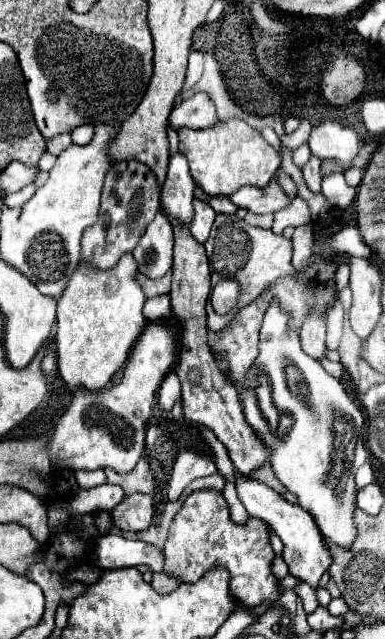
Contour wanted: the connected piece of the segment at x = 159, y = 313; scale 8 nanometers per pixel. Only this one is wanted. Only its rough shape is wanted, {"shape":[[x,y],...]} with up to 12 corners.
{"shape":[[152,297],[144,303],[147,321],[170,321],[170,297]]}

